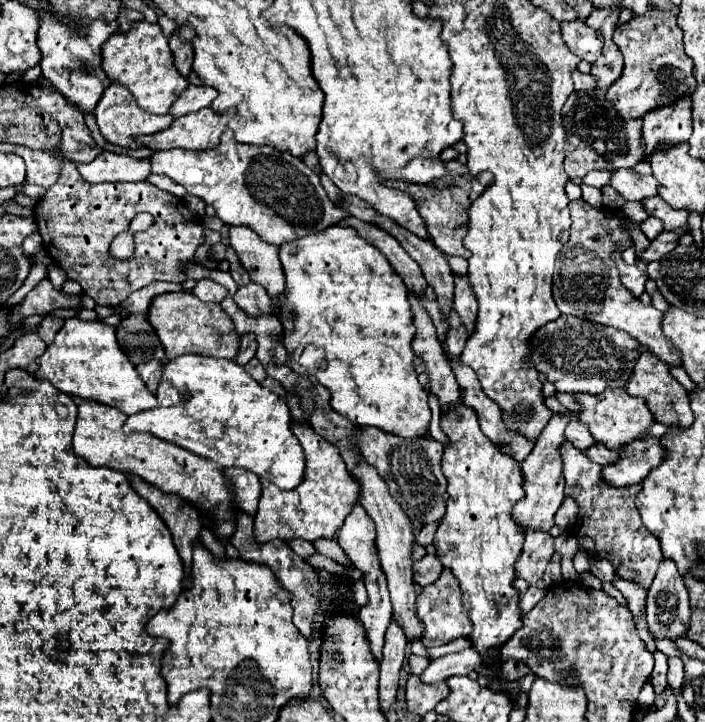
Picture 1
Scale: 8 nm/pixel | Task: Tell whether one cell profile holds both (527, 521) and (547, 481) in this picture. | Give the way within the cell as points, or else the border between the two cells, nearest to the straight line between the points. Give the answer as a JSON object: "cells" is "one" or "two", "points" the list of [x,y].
{"cells":"one","points":[[533,523]]}

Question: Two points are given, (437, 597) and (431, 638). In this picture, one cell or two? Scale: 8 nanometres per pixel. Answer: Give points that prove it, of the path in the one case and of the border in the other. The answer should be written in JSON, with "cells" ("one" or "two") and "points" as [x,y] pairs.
{"cells":"one","points":[[438,619]]}

